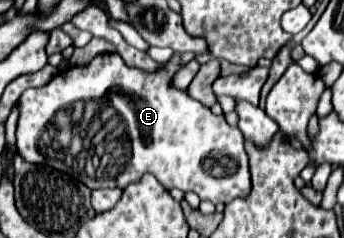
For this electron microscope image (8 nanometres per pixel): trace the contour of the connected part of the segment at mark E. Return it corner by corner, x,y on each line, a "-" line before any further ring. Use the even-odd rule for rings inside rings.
178,53
172,57
172,61
166,65
166,71
158,71
158,75
146,75
146,71
134,71
132,67
126,67
120,55
98,55
86,67
68,67
54,75
48,85
24,91
18,99
18,153
28,163
50,165
68,173
70,177
82,181
88,189
112,187
112,179
116,187
124,189
128,183
138,181
144,173
154,173
166,189
178,187
182,191
194,191
200,199
208,199
212,203
230,203
236,197
248,195
252,183
242,131
238,131
238,127
230,127
224,121
224,115
214,115
200,101
194,101
186,91
178,91
172,85
172,77
180,69
178,57
-
86,105
92,107
90,121
84,121
-
38,135
42,135
42,151
38,147
-
72,139
78,141
78,145
72,147

